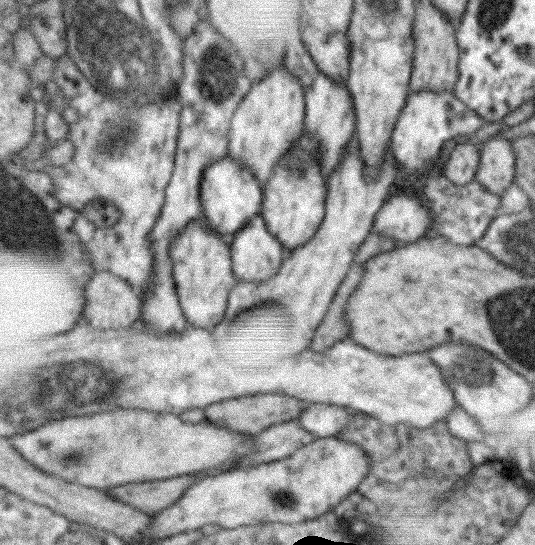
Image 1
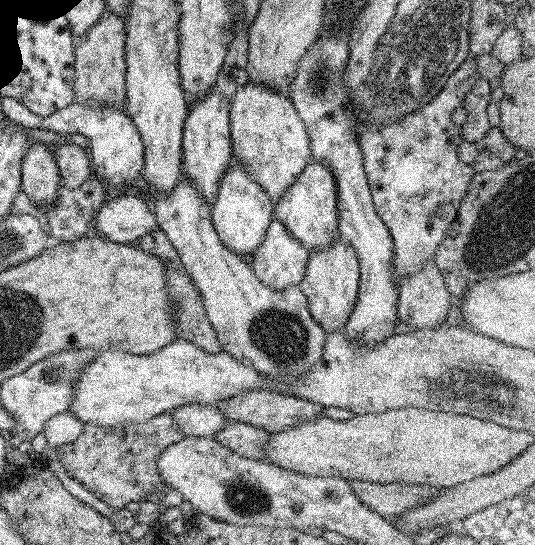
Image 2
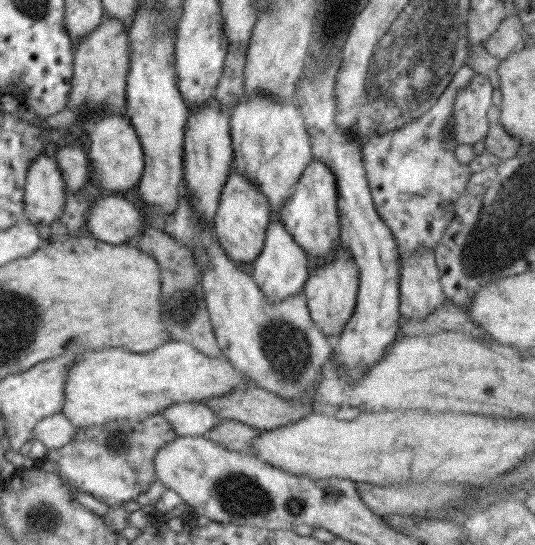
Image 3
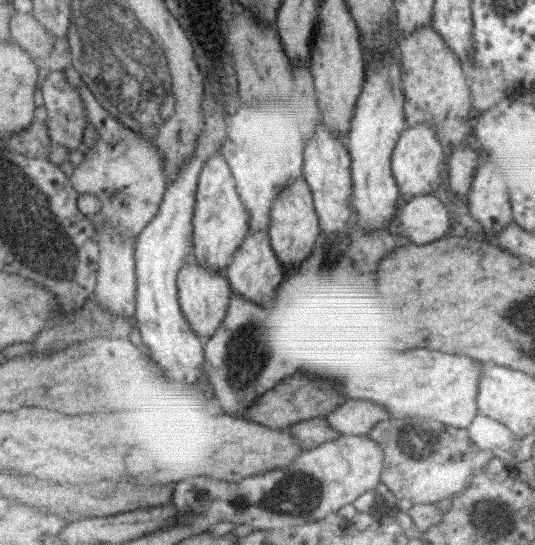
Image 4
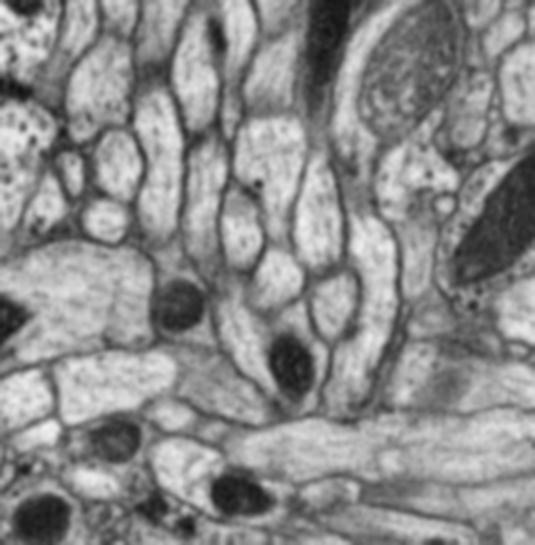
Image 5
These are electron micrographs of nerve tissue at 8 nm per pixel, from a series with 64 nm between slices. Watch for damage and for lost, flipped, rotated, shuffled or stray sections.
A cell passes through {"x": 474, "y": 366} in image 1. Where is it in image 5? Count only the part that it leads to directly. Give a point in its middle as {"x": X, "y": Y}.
{"x": 23, "y": 396}

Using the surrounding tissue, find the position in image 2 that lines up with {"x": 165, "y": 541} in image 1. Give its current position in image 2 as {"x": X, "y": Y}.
{"x": 369, "y": 541}

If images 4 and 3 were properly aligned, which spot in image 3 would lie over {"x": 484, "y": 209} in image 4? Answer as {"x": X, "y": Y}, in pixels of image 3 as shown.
{"x": 50, "y": 209}

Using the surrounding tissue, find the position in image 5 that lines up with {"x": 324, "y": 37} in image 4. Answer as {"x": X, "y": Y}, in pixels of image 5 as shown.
{"x": 210, "y": 37}

